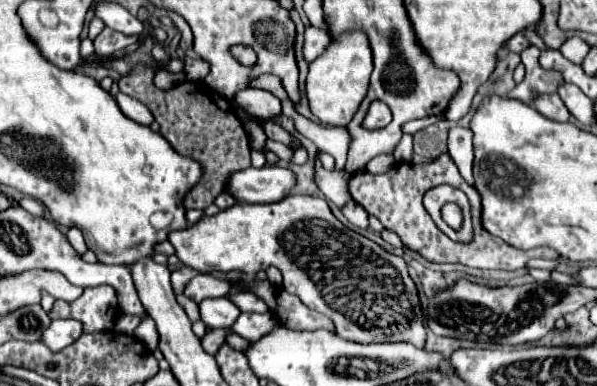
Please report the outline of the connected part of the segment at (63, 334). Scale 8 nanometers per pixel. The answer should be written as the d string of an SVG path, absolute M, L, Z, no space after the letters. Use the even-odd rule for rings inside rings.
M52 320L40 342L44 342L52 352L58 352L68 344L72 344L80 334L82 324L78 320Z

